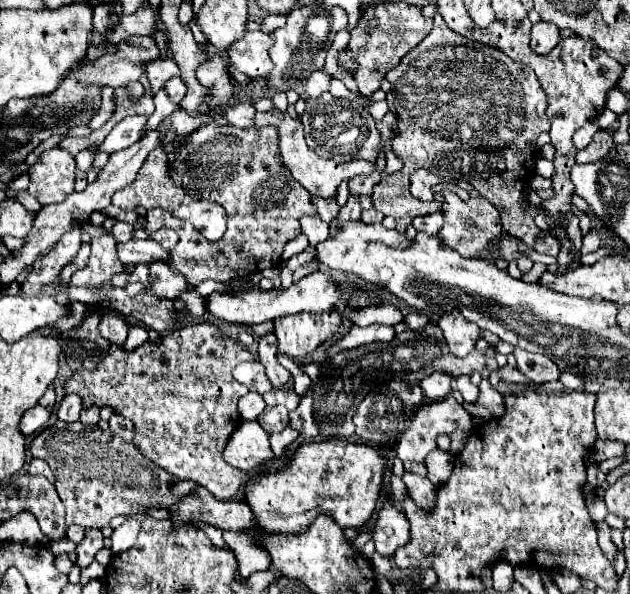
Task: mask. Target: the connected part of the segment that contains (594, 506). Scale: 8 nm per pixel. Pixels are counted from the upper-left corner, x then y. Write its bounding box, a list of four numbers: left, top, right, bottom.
[586,497,607,521]

